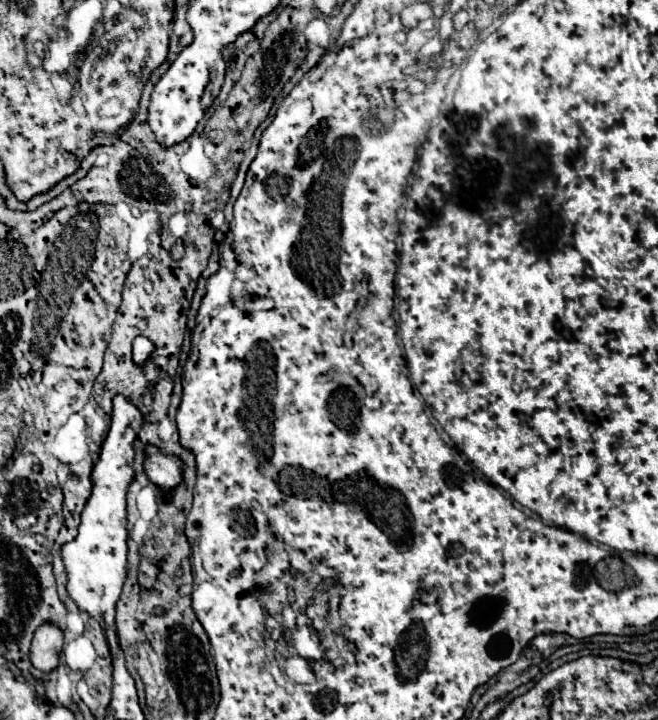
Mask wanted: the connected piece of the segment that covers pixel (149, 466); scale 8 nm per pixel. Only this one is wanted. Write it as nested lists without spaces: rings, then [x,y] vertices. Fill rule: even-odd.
[[[153,444],[145,446],[143,468],[145,468],[145,474],[149,476],[149,480],[161,492],[171,492],[183,480],[183,460],[179,456],[167,454],[165,450],[161,450]]]

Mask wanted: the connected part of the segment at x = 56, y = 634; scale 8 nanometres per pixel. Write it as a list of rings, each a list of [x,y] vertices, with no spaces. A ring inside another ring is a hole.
[[[39,626],[31,644],[31,664],[41,672],[51,672],[59,664],[63,648],[63,632],[57,626]]]

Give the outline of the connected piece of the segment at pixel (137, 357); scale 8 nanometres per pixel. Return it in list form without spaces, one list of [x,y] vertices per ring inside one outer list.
[[[137,336],[133,340],[133,360],[135,360],[135,364],[147,362],[151,352],[153,352],[153,342],[151,340],[147,340],[145,336]]]

